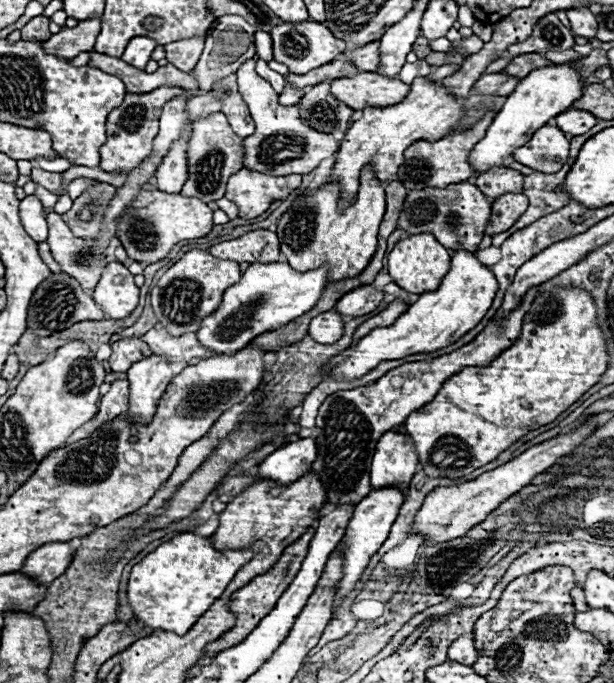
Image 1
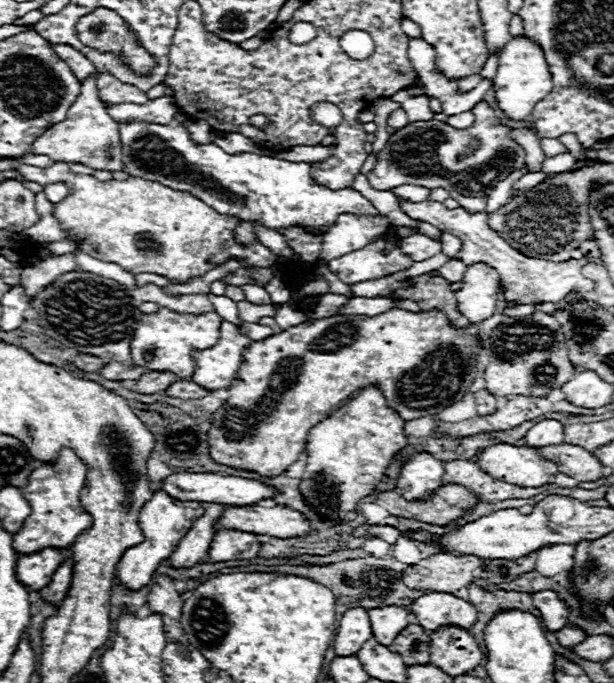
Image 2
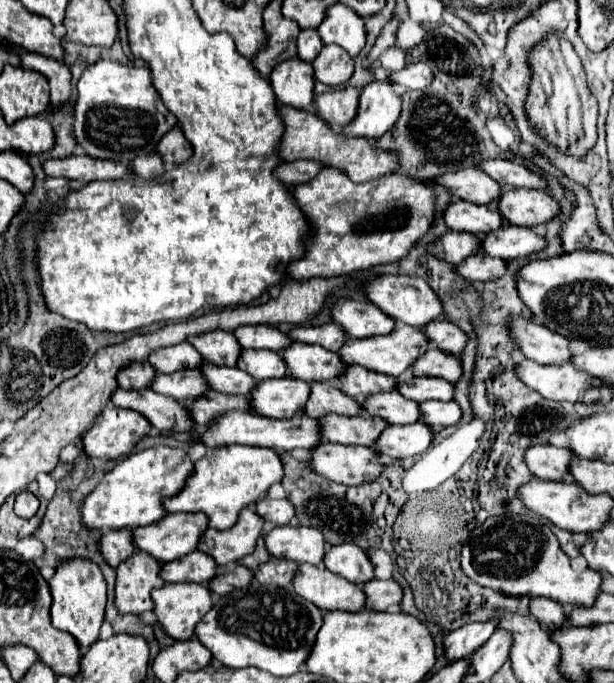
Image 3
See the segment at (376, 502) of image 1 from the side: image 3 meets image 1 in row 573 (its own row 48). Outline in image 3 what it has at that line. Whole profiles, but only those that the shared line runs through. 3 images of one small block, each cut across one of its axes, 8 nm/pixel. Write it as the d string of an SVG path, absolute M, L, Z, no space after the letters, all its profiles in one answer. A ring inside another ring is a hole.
M338 2L328 8L324 22L318 26L318 34L324 44L338 44L354 58L366 44L364 24L364 18L358 18L354 10Z

